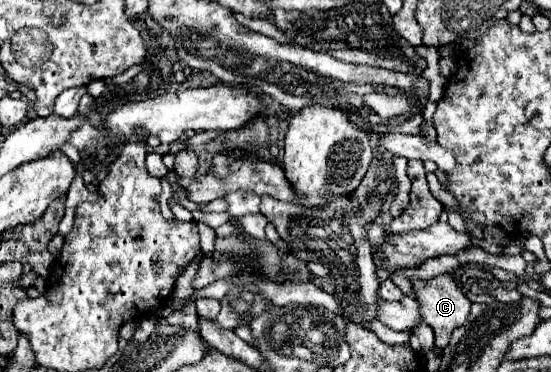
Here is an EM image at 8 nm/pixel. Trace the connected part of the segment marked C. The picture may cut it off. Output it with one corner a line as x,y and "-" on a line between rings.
441,274
437,278
431,278
427,282
415,280
415,298
421,304
421,310
425,312
425,322
433,328
435,332
435,348
443,350
449,344
449,338
455,328
461,328
469,320
469,310
471,310
471,300
463,292
463,284
455,282
449,274

